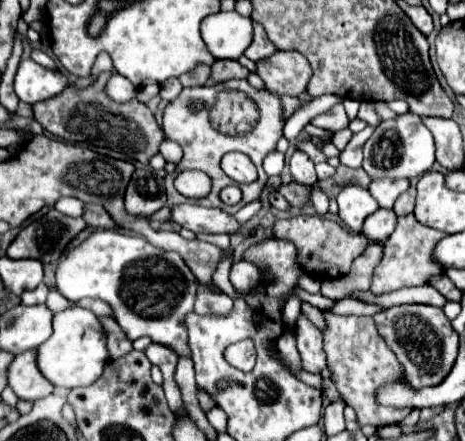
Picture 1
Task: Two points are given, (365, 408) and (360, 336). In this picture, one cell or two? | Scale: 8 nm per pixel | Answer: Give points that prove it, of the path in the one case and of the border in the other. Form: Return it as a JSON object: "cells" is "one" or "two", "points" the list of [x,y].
{"cells":"one","points":[[363,368]]}

